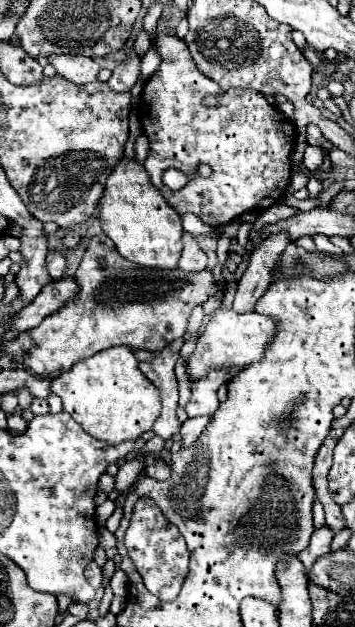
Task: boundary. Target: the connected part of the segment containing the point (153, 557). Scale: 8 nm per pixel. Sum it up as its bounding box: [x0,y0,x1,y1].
[125,497,189,601]

